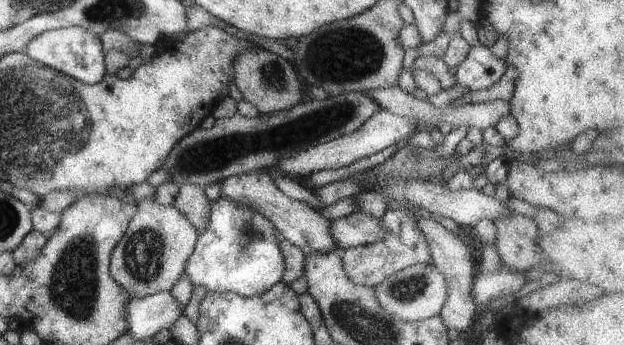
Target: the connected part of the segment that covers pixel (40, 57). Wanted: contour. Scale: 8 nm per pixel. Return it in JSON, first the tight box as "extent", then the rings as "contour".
{"extent":[21,25,105,85],"contour":[[[77,25],[43,31],[24,44],[21,51],[35,62],[86,85],[100,82],[105,74],[105,53],[99,36]]]}

